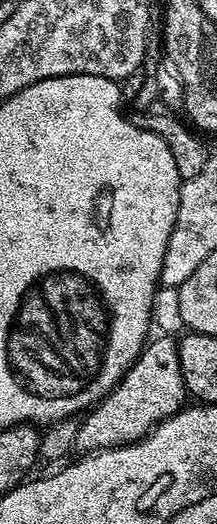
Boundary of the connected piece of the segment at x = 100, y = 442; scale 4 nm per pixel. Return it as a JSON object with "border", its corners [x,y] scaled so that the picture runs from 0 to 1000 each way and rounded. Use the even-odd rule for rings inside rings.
{"border":[[[714,643],[654,666],[627,689],[539,733],[539,740],[470,765],[452,765],[369,802],[336,847],[359,866],[525,857],[539,849],[645,842],[682,830],[705,813],[802,796],[857,771],[862,752],[816,651],[779,643]]]}

